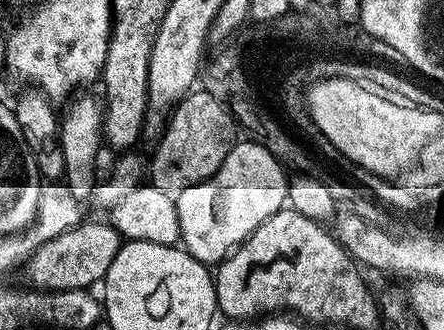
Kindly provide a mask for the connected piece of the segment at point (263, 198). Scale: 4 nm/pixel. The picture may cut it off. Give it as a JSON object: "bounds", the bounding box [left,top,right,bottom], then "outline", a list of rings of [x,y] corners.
{"bounds":[175,140,289,267],"outline":[[[246,140],[232,145],[225,163],[209,180],[180,189],[175,197],[182,248],[208,267],[218,266],[265,219],[288,204],[289,173],[283,162],[267,150],[266,144]]]}

